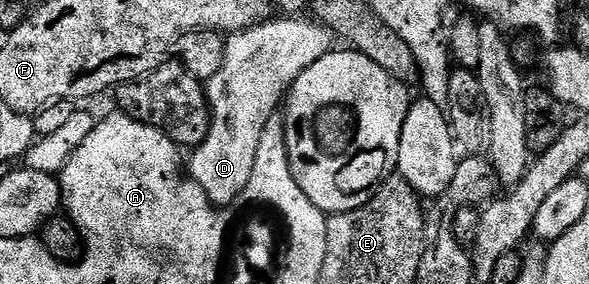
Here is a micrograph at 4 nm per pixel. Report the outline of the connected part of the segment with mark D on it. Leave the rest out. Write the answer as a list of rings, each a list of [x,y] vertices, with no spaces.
[[[275,17],[248,31],[234,32],[227,39],[227,57],[223,67],[213,78],[206,80],[205,90],[213,110],[213,122],[199,152],[191,159],[190,178],[203,186],[204,191],[217,205],[231,205],[242,196],[243,190],[251,184],[255,172],[255,162],[263,131],[267,123],[276,118],[279,102],[288,98],[291,86],[321,57],[336,50],[337,36],[335,32],[324,27],[319,21],[310,23],[307,17]]]

